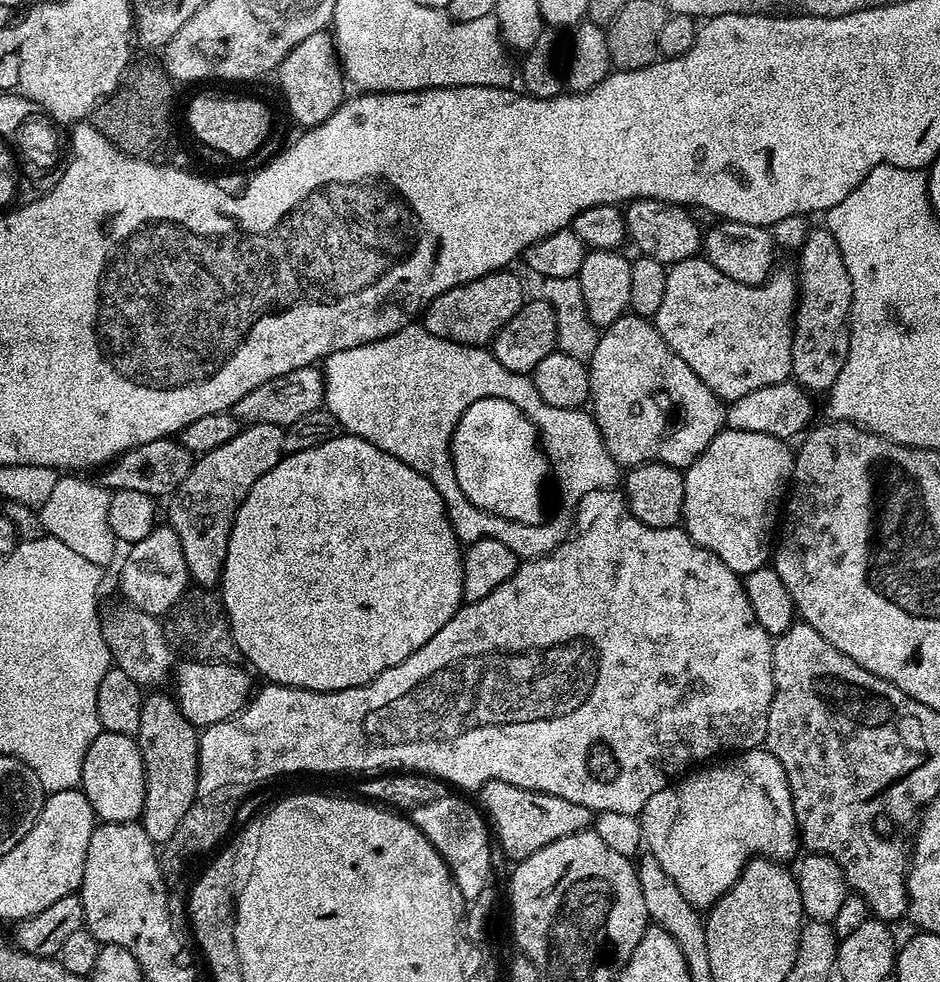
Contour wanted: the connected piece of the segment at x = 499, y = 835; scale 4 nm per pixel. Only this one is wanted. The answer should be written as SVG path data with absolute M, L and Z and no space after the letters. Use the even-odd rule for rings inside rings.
M486 782L479 788L478 796L479 807L494 833L499 851L501 848L512 862L525 860L534 854L534 850L542 850L542 846L550 846L550 842L558 842L558 838L589 831L594 824L594 814L586 806L578 806L578 802L566 802L566 798L558 798L554 794L510 786L510 782Z

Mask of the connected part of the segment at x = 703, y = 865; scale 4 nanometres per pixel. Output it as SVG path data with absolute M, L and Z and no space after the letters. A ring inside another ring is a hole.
M763 747L749 748L731 758L681 775L646 802L638 819L647 851L660 863L662 870L674 878L674 886L682 890L682 898L701 910L711 908L730 886L734 886L734 882L738 882L749 860L767 858L788 862L798 849L796 815L786 770L782 770L782 762Z

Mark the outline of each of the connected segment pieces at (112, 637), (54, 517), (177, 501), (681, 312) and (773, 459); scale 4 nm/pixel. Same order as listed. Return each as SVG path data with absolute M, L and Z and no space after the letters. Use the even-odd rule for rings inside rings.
M122 604L118 609L112 606L101 615L100 629L115 667L125 671L141 688L161 685L158 683L164 681L167 676L169 679L175 669L176 658L168 642L167 631L165 627L163 630L160 623L162 622L157 617L126 604Z
M79 475L57 477L53 491L38 513L49 537L54 536L59 545L77 551L82 558L104 568L113 560L118 547L117 538L108 522L111 493L95 481L76 476Z
M250 424L241 427L240 433L230 438L226 446L203 453L193 463L190 474L186 474L186 482L182 482L167 501L167 523L174 534L178 534L178 542L182 542L182 554L186 554L186 566L193 585L209 590L219 585L238 506L246 494L250 494L250 486L254 486L266 470L274 470L285 455L283 428Z
M704 258L683 260L668 268L662 306L658 306L658 314L654 317L658 334L662 334L666 346L670 346L670 350L674 350L674 354L710 386L712 393L725 402L762 390L762 386L781 384L791 377L792 335L796 332L798 315L798 276L788 268L773 271L760 284L734 282Z
M725 427L684 472L682 527L695 544L718 554L718 558L722 558L722 562L726 562L730 570L741 574L753 572L765 567L773 555L774 537L778 532L782 505L792 479L794 452L788 447L785 441L770 434L754 434L754 430Z

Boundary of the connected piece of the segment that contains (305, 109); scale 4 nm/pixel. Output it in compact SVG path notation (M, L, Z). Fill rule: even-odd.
M325 30L318 34L310 34L303 42L298 42L286 58L282 58L274 79L280 83L280 92L284 95L284 104L288 112L301 124L301 129L316 128L330 114L339 110L346 99L346 77L338 59L336 42L331 31Z

